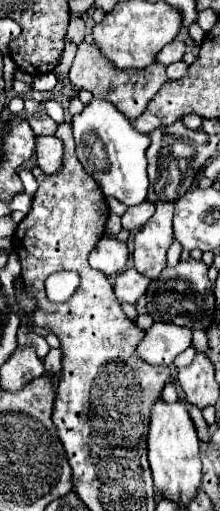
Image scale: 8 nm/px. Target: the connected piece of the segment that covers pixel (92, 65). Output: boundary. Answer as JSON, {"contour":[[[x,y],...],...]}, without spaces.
{"contour":[[[86,41],[78,45],[78,53],[76,53],[72,69],[70,69],[70,81],[74,81],[74,85],[78,89],[90,91],[96,99],[110,101],[128,119],[136,119],[146,109],[148,101],[158,93],[158,89],[162,87],[162,83],[166,79],[168,79],[166,65],[162,65],[162,63],[154,63],[152,67],[140,69],[136,73],[114,71],[114,67],[110,67],[110,63],[106,63],[106,59],[102,59],[102,53],[98,51],[98,47],[94,47],[92,43],[86,43]]]}

